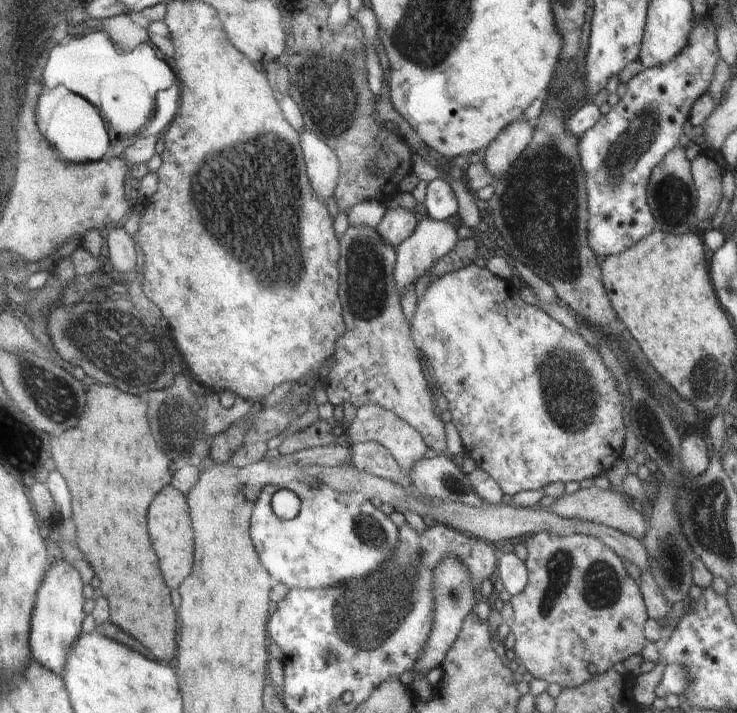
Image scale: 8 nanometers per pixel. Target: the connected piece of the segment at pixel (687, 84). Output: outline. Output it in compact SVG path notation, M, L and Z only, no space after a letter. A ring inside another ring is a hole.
M703 16L692 32L692 38L689 39L689 46L685 47L685 50L675 58L674 61L670 61L667 65L660 65L659 67L652 67L651 69L643 69L639 75L633 76L627 82L626 94L619 98L618 103L611 108L610 112L606 115L601 115L600 120L596 124L589 128L579 139L579 157L584 158L584 172L587 174L587 187L588 187L588 240L592 242L592 250L595 251L595 255L600 258L606 258L612 255L619 255L624 253L631 246L636 245L642 241L648 234L654 232L656 221L654 220L652 211L648 208L648 202L646 202L646 182L652 174L652 169L658 166L662 159L676 146L678 142L678 136L680 136L680 124L688 118L690 114L690 108L698 98L700 98L710 86L710 80L712 80L712 72L714 72L714 66L718 62L718 43L715 37L715 25L713 24L713 18L709 16Z

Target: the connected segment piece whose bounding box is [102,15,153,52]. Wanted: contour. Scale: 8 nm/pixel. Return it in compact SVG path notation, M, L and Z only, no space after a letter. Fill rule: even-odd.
M126 15L104 19L102 26L110 34L110 40L126 52L134 50L140 44L148 44L153 48L147 30L135 25Z

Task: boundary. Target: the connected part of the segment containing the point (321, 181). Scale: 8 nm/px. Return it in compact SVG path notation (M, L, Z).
M312 131L300 136L304 138L304 154L308 166L308 178L312 178L312 186L319 198L326 201L334 197L339 182L339 157L323 139L319 139Z

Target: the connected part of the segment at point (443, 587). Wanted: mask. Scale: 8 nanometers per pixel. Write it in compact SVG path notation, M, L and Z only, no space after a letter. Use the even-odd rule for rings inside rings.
M448 557L435 570L435 593L437 594L437 608L435 609L435 626L427 641L423 656L415 663L415 670L410 672L404 680L406 683L413 681L417 674L428 674L434 668L442 665L446 660L447 653L459 636L464 619L470 610L473 610L474 589L471 585L469 569L465 567L457 558Z

